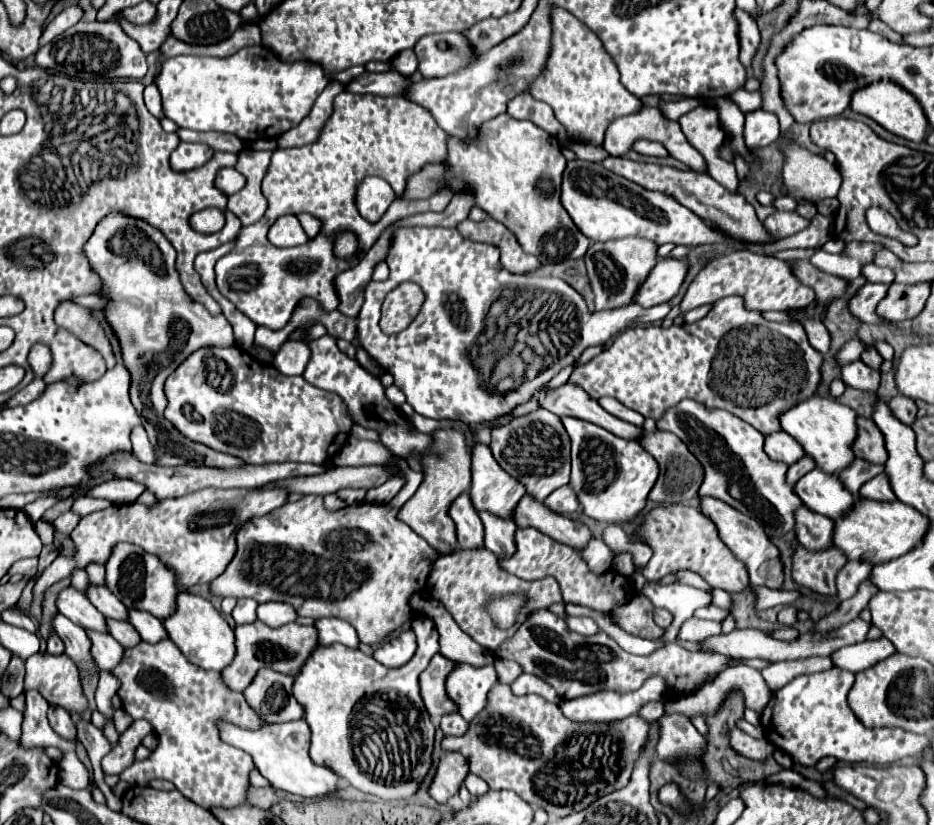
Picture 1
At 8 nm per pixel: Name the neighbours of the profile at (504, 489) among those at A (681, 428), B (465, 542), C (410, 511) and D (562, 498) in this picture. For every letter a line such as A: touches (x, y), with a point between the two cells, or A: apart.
A: apart
B: touches (471, 502)
C: touches (471, 470)
D: apart

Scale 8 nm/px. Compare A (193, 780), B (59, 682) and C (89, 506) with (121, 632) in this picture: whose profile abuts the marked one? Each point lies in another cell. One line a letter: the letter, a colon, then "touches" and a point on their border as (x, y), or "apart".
A: touches (134, 645)
B: apart
C: apart

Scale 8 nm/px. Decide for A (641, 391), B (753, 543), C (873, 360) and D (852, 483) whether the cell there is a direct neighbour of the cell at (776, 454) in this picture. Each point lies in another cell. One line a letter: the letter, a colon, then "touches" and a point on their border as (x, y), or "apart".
A: touches (772, 433)
B: apart
C: apart
D: apart

